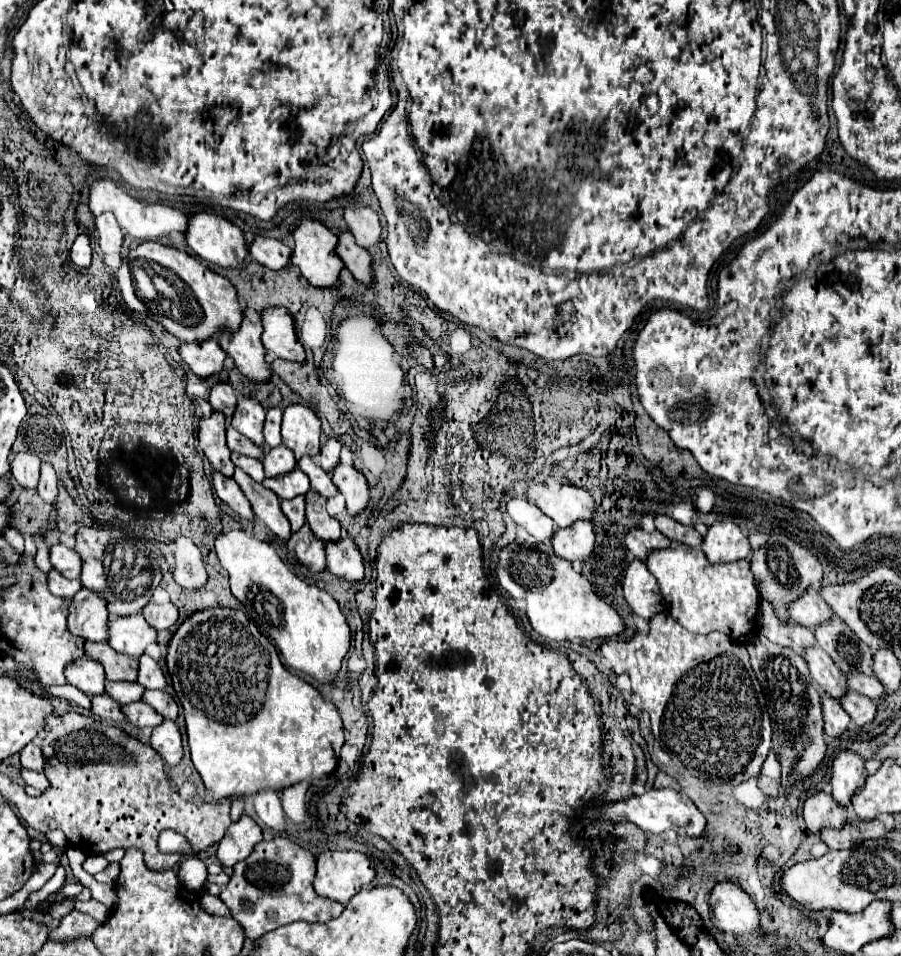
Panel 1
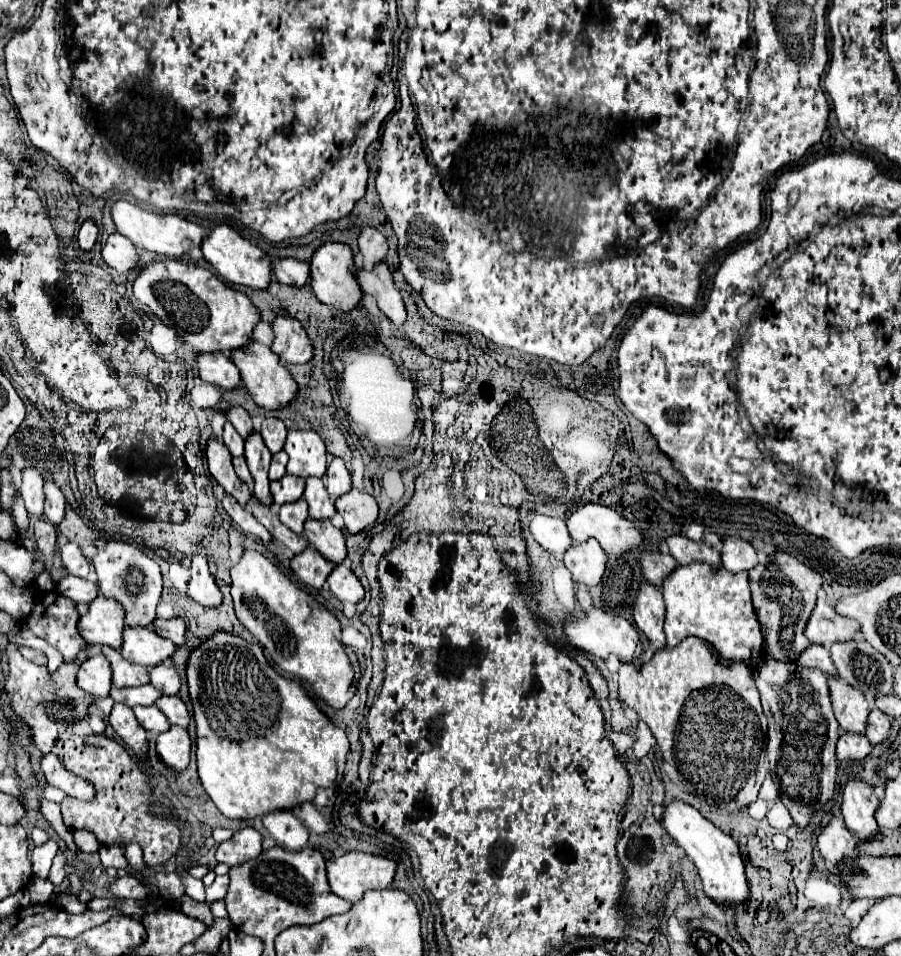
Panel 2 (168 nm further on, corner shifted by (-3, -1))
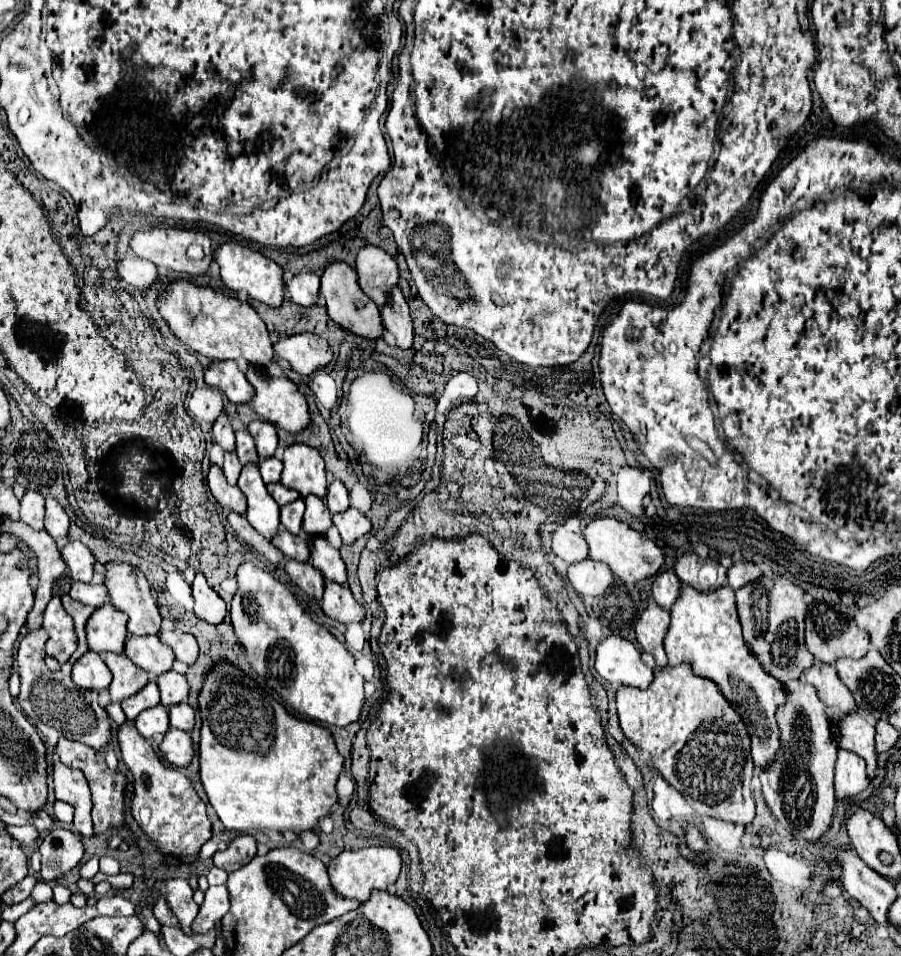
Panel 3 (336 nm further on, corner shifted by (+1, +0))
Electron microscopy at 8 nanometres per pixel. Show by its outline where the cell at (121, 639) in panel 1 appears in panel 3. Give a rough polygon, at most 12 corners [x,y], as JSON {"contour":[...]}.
{"contour":[[158,636],[126,640],[124,654],[150,676],[172,670],[174,652]]}

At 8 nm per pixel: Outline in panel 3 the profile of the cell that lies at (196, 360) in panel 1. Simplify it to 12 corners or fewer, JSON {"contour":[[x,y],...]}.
{"contour":[[212,362],[206,384],[234,404],[246,404],[254,388],[236,362]]}

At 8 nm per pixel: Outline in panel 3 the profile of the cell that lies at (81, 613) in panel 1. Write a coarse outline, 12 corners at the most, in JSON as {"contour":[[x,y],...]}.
{"contour":[[110,602],[88,620],[88,648],[120,654],[128,616]]}

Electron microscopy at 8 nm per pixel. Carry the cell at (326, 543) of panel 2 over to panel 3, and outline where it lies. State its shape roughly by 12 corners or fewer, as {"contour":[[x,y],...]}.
{"contour":[[308,536],[310,562],[326,582],[344,584],[346,566],[324,536]]}

